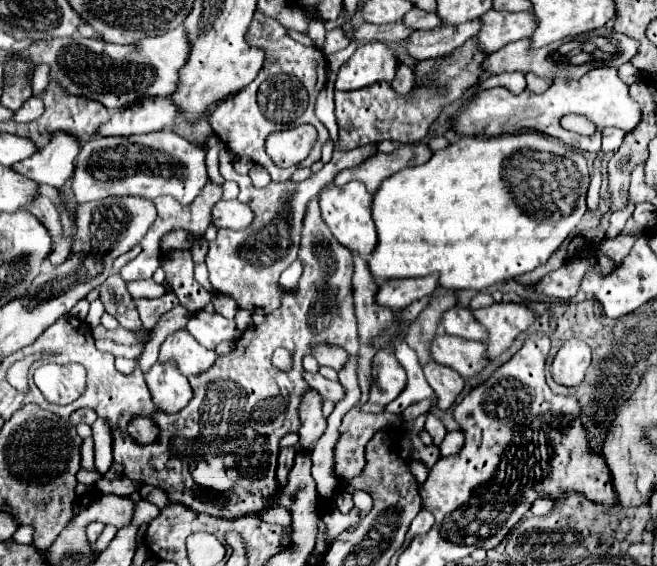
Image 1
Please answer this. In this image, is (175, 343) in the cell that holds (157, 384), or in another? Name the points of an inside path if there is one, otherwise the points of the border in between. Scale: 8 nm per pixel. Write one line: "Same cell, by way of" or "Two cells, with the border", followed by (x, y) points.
Two cells, with the border (158, 361), (159, 363), (168, 363), (169, 361), (174, 361), (175, 365), (178, 367), (178, 370), (181, 370), (181, 373), (185, 377), (189, 377)

